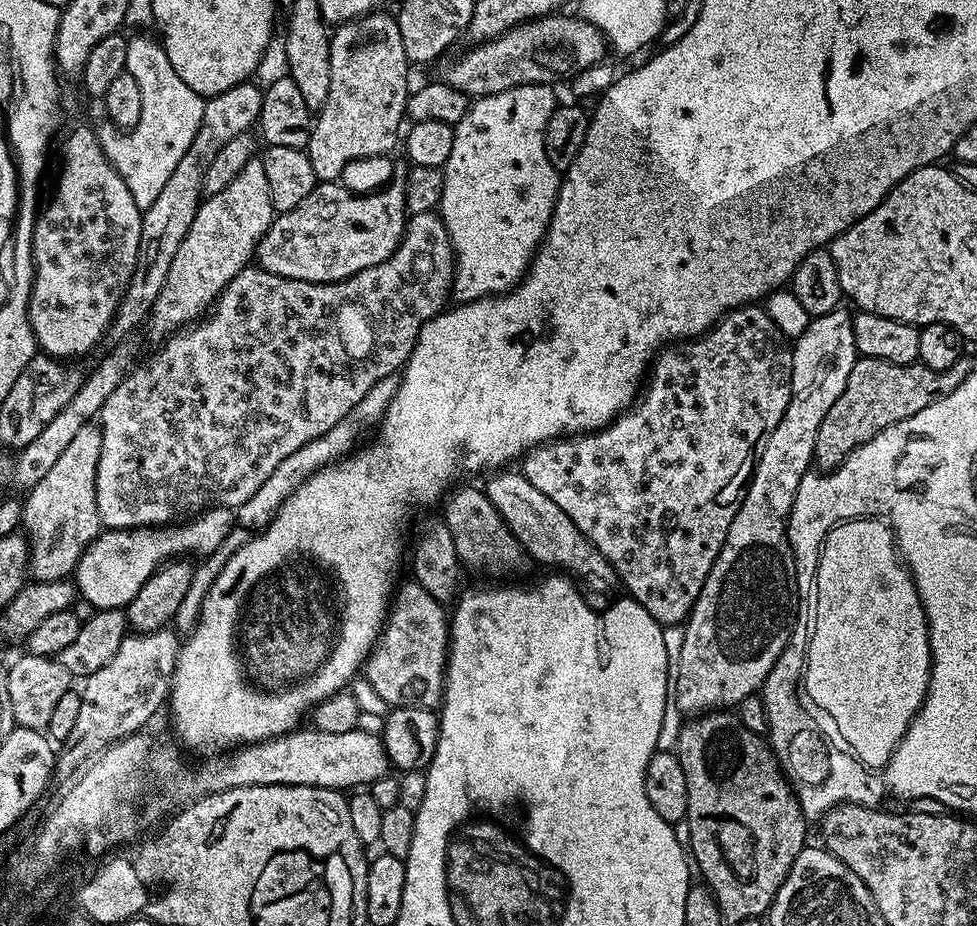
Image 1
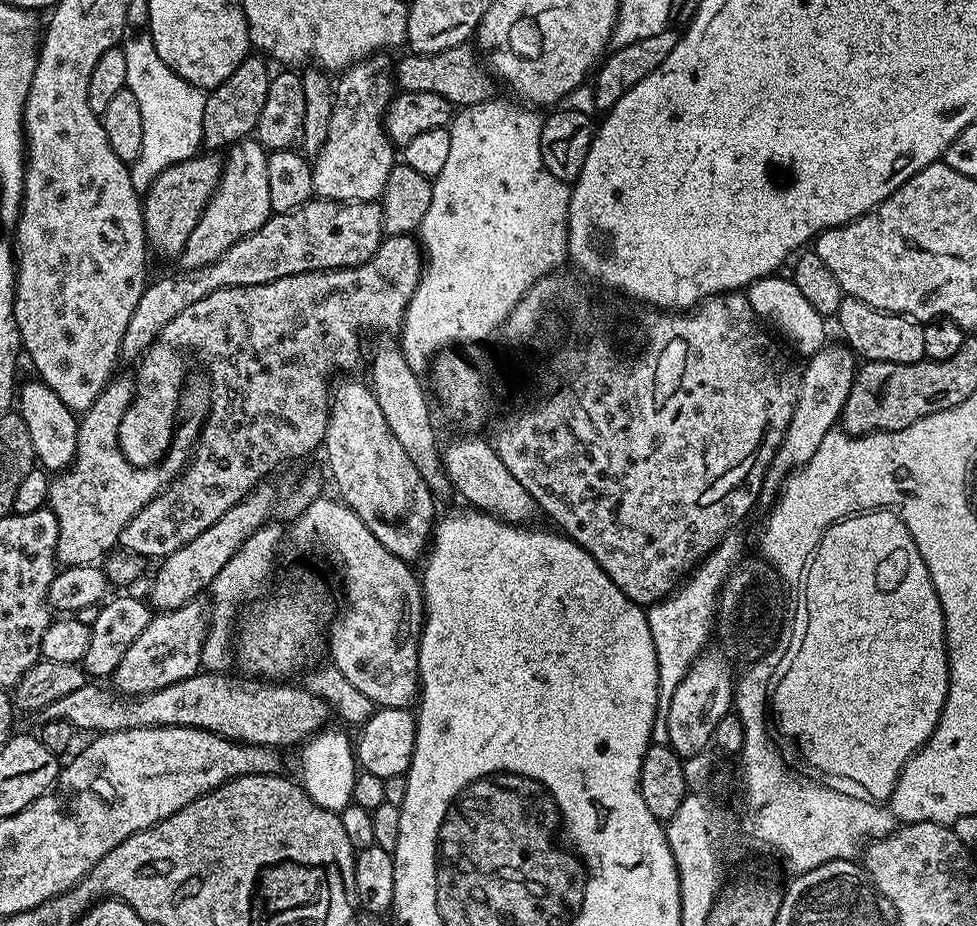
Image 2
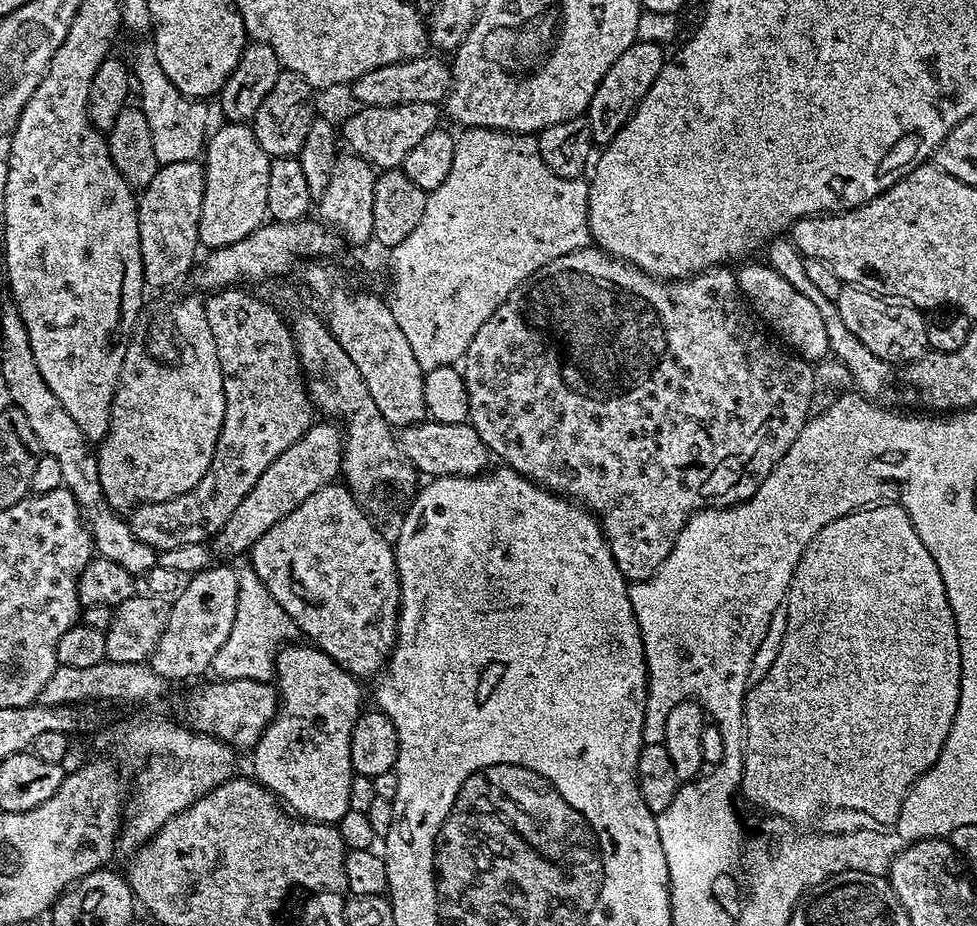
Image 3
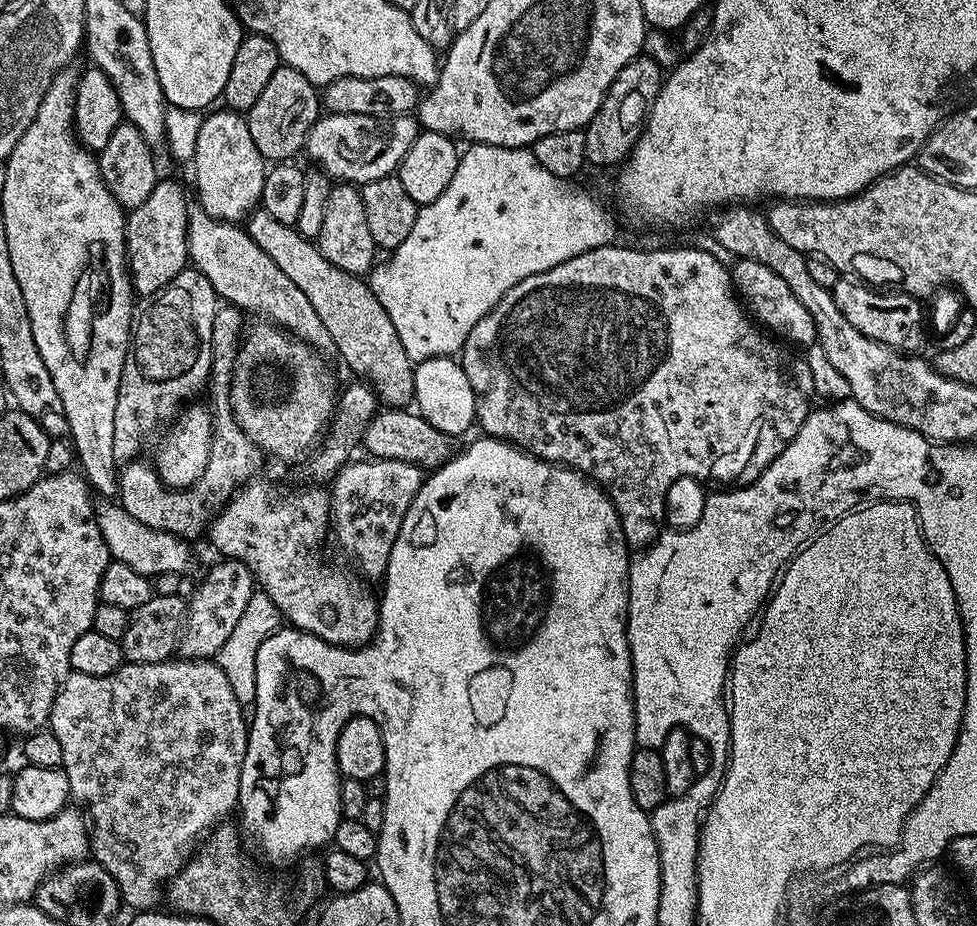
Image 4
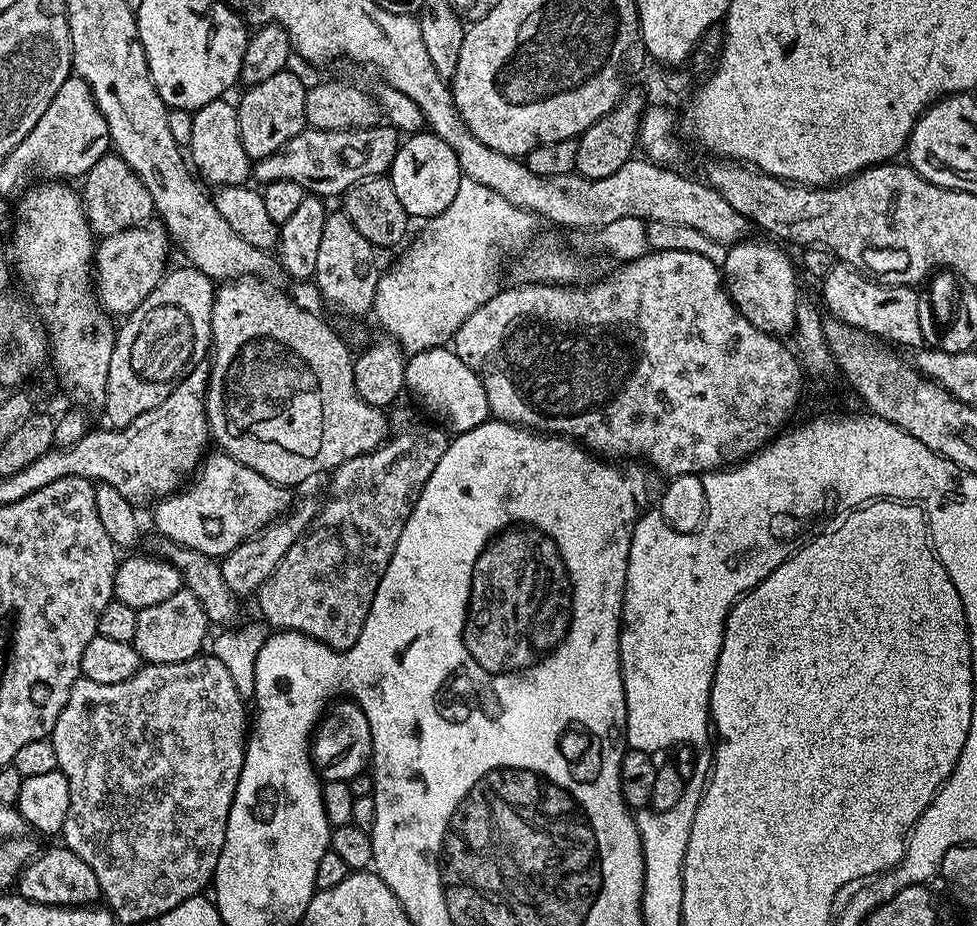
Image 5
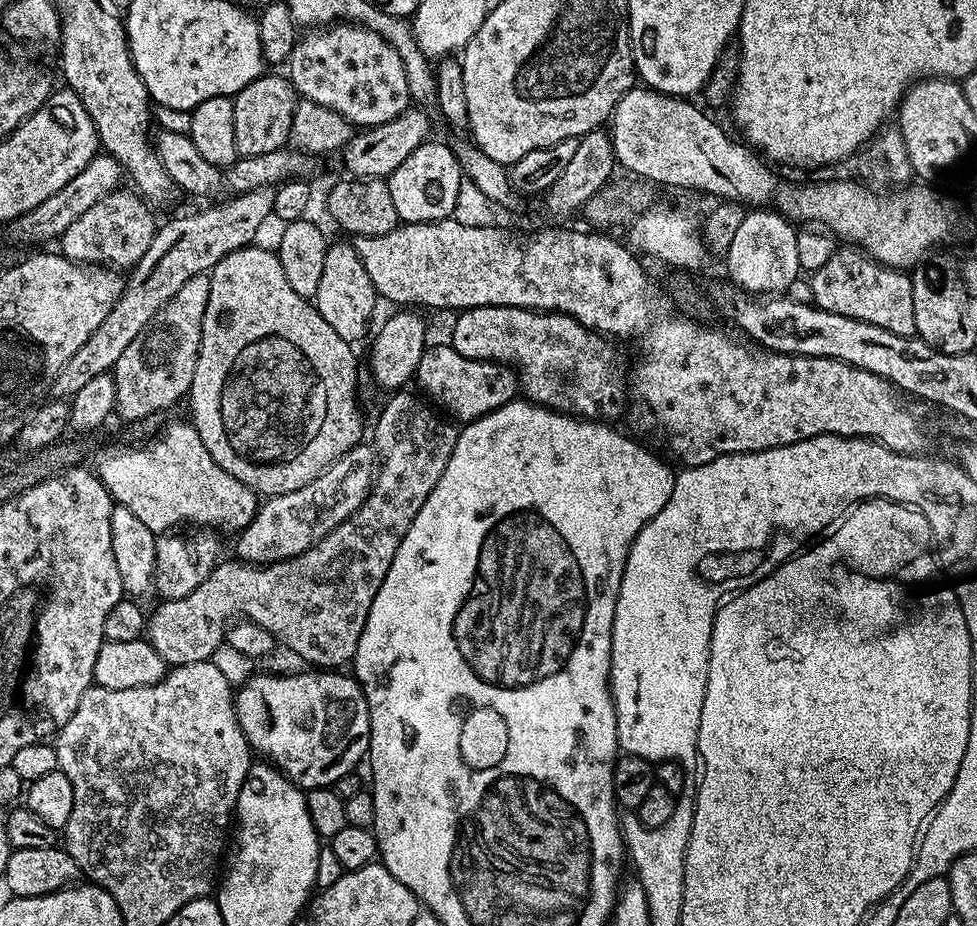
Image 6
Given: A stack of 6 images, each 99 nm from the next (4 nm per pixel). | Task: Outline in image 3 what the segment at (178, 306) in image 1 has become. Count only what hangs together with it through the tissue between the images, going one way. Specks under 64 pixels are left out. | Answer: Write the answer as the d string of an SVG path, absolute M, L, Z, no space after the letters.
M224 122L221 125L207 137L202 153L206 188L202 194L200 243L208 250L242 242L242 238L265 223L268 216L266 193L272 160L266 150L258 146L256 135L247 123Z

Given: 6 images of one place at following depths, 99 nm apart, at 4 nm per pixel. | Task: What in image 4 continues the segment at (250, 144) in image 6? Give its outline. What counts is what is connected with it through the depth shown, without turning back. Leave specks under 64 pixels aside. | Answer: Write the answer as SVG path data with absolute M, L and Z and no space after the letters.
M281 66L274 70L270 82L262 89L258 102L246 113L250 138L254 138L254 146L264 155L268 162L288 162L308 143L308 135L322 115L322 96L317 85L312 84L298 70Z

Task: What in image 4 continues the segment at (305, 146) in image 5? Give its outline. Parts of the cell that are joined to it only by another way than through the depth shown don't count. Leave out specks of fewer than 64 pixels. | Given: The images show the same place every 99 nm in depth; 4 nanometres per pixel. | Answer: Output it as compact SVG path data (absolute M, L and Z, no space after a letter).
M328 112L321 115L316 125L310 130L306 145L306 156L313 160L312 164L324 172L336 182L351 182L357 186L363 186L374 182L378 178L386 178L393 175L399 169L402 158L406 158L406 150L414 146L417 136L422 129L415 117L387 116L386 118L374 118L366 114L342 114L341 112Z

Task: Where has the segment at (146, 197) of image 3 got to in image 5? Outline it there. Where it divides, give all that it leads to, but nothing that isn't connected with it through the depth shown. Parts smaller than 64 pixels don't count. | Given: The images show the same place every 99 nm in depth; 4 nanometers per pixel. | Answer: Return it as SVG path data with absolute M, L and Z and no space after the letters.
M144 226L127 228L99 241L101 248L96 252L96 290L94 292L101 305L109 313L115 314L117 317L120 315L120 318L126 318L131 314L160 285L160 279L166 274L164 263L168 260L170 237L167 231L147 232L146 229L147 227Z

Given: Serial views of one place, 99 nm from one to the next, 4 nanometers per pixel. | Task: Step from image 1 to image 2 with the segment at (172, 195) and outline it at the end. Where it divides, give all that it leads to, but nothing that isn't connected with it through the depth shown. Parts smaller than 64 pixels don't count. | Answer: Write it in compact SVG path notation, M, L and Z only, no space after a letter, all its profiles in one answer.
M249 54L236 67L234 74L207 93L202 114L203 147L208 150L227 150L240 140L247 140L255 133L258 114L266 102L266 90L270 90L272 76L265 61L259 55Z

